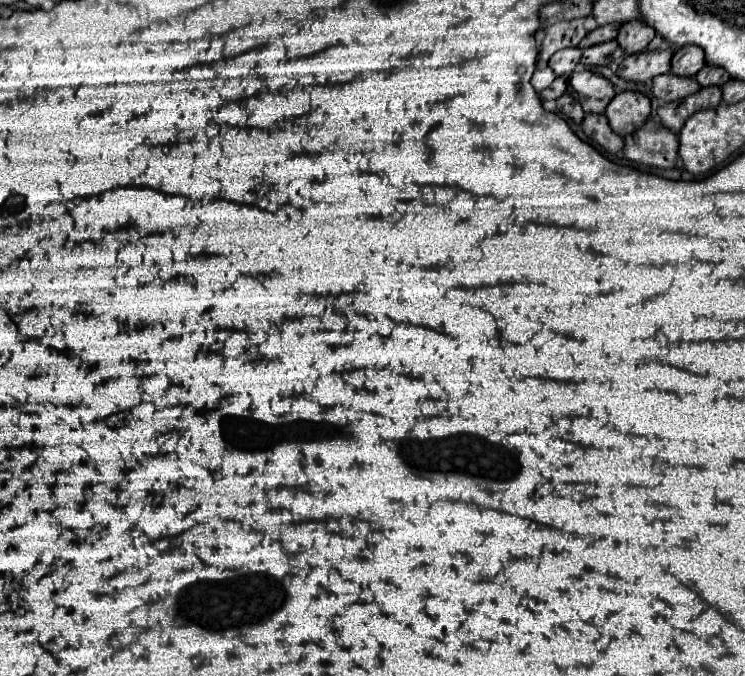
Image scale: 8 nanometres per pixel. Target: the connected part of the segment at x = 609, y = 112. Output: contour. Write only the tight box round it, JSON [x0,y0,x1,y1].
[605,92,651,136]

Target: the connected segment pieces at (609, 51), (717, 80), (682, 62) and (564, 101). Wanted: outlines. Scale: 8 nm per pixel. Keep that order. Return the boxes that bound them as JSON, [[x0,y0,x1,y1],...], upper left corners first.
[[581,40,625,70],[695,66,729,88],[671,46,705,76],[557,94,585,124]]

